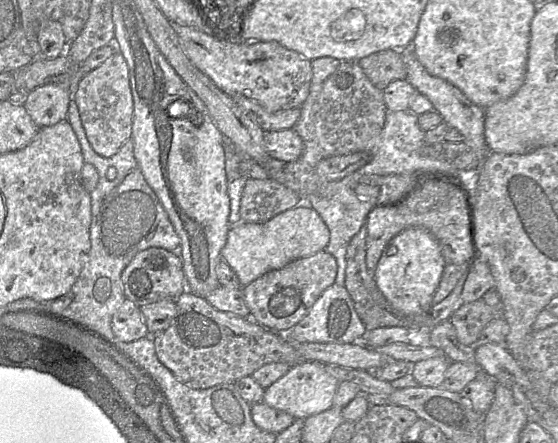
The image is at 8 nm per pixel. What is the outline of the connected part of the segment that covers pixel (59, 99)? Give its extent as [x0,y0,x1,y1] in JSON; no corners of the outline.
[24,83,70,127]

